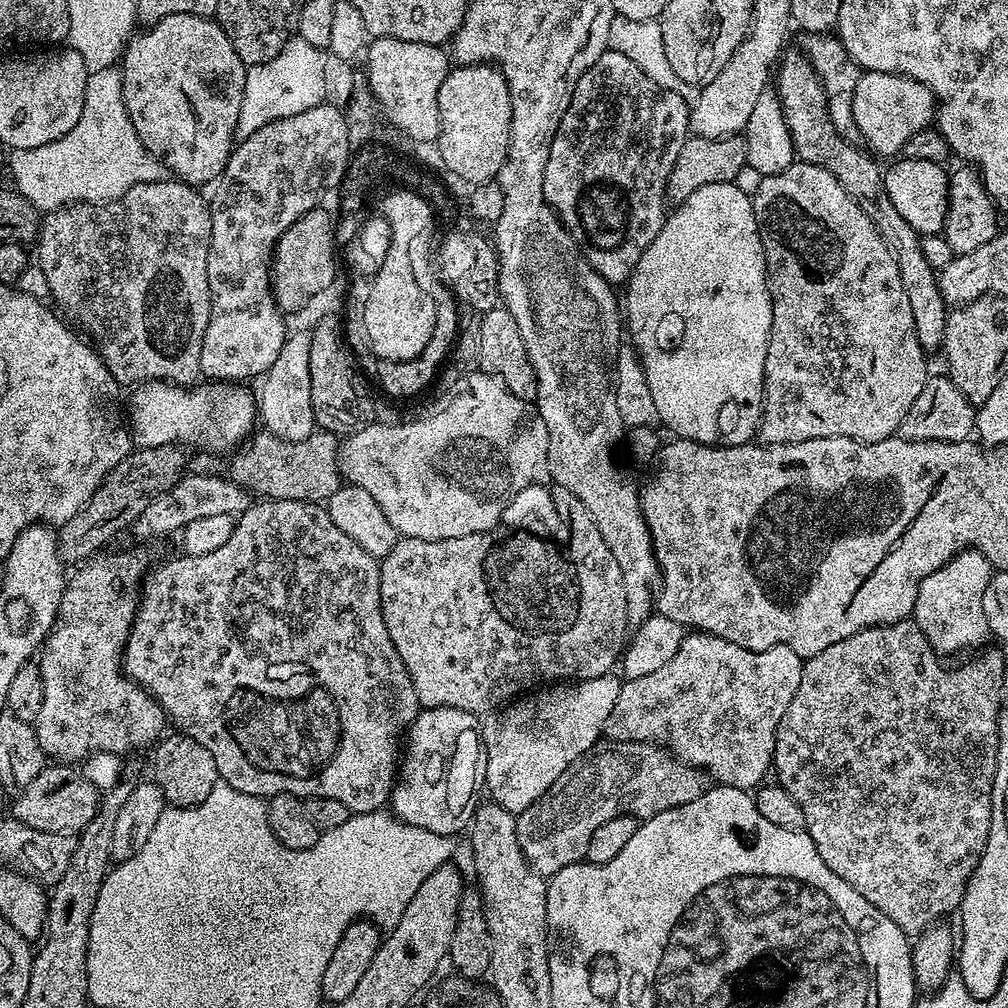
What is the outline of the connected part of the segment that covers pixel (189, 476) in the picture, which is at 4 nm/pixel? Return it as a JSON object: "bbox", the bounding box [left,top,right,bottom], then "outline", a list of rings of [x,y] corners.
{"bbox":[130,471,254,540],"outline":[[[189,471],[166,494],[154,498],[146,510],[132,523],[130,532],[140,540],[152,540],[155,536],[168,536],[171,532],[179,533],[190,522],[198,518],[207,518],[218,514],[230,514],[233,518],[244,515],[244,511],[254,503],[253,493],[228,479],[227,475],[207,476],[204,472]]]}

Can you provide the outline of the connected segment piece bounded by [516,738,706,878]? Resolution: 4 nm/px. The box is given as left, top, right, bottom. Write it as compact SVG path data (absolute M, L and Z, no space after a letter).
M601 739L596 747L575 760L538 802L518 813L518 846L522 846L522 854L532 871L551 878L558 870L585 859L586 846L590 846L590 838L602 822L610 822L610 818L621 813L643 822L686 802L694 802L694 798L706 791L704 780L705 773L683 764L658 744Z

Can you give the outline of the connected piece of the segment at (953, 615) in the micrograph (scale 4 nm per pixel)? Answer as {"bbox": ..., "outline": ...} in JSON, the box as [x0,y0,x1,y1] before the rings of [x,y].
{"bbox":[912,550,994,654],"outline":[[[969,550],[949,558],[918,586],[918,598],[912,607],[912,616],[937,654],[967,653],[979,649],[985,643],[983,640],[989,639],[986,616],[982,614],[982,594],[992,575],[994,569],[990,561],[981,552]]]}

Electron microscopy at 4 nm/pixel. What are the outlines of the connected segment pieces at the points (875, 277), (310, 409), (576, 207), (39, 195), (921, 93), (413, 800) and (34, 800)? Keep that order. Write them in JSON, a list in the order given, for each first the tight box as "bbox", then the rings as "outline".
[{"bbox":[751,159,930,444],"outline":[[[797,159],[780,173],[761,175],[758,181],[760,185],[756,192],[751,193],[752,209],[760,231],[768,271],[768,293],[772,299],[772,325],[764,367],[764,413],[760,419],[759,439],[766,444],[797,444],[814,438],[841,436],[873,444],[897,435],[902,418],[906,418],[906,410],[914,406],[914,398],[922,394],[922,386],[930,375],[928,364],[924,361],[924,347],[918,342],[918,334],[914,330],[914,314],[910,314],[910,302],[906,299],[906,290],[902,290],[902,274],[898,274],[898,262],[894,262],[892,252],[886,242],[882,242],[882,234],[878,234],[874,222],[870,222],[866,214],[862,214],[862,206],[858,206],[858,202],[854,202],[854,198],[850,198],[850,194],[842,190],[842,182],[838,182],[838,178],[830,174],[830,170],[822,170],[822,166]]]},{"bbox":[258,331,317,440],"outline":[[[306,331],[295,332],[289,335],[284,341],[282,350],[278,358],[274,358],[274,366],[264,373],[260,392],[258,391],[258,420],[267,431],[273,432],[278,438],[283,440],[305,440],[317,431],[316,411],[310,398],[310,346],[312,344],[311,335]]]},{"bbox":[544,50,690,286],"outline":[[[609,50],[578,78],[572,105],[558,126],[558,134],[554,134],[544,171],[546,202],[565,225],[572,226],[576,220],[577,226],[588,235],[592,244],[583,245],[583,254],[590,267],[613,286],[623,285],[632,277],[646,246],[658,238],[658,230],[664,225],[670,172],[690,135],[690,104],[680,95],[677,90],[666,90],[650,82],[626,54]]]},{"bbox":[6,66,170,214],"outline":[[[116,66],[89,72],[82,98],[82,115],[70,134],[62,134],[62,138],[54,138],[54,142],[46,142],[46,146],[9,151],[6,166],[12,171],[11,183],[15,191],[20,192],[44,214],[69,204],[108,204],[111,200],[122,198],[122,194],[126,194],[130,186],[138,186],[142,182],[158,182],[169,179],[170,176],[166,165],[154,158],[154,154],[150,154],[146,146],[142,146],[142,138],[138,138],[134,122],[130,122],[122,90],[122,74]]]},{"bbox":[854,71,937,157],"outline":[[[861,71],[854,90],[854,122],[860,131],[859,139],[865,140],[863,143],[877,157],[899,154],[906,138],[933,123],[937,107],[936,95],[909,76]]]},{"bbox":[390,708,486,837],"outline":[[[424,708],[416,716],[415,722],[406,733],[406,751],[398,768],[398,779],[392,789],[390,808],[395,815],[410,826],[430,830],[434,834],[455,837],[469,827],[476,813],[478,799],[476,791],[481,791],[486,774],[486,754],[484,740],[480,736],[482,724],[477,713],[457,708]]]},{"bbox":[11,767,102,834],"outline":[[[44,767],[42,774],[38,774],[34,782],[30,782],[23,790],[15,793],[17,796],[12,804],[11,815],[36,830],[69,834],[81,832],[100,808],[102,792],[101,789],[96,788],[94,782],[90,782],[77,769],[75,772],[72,768],[75,767]]]}]

